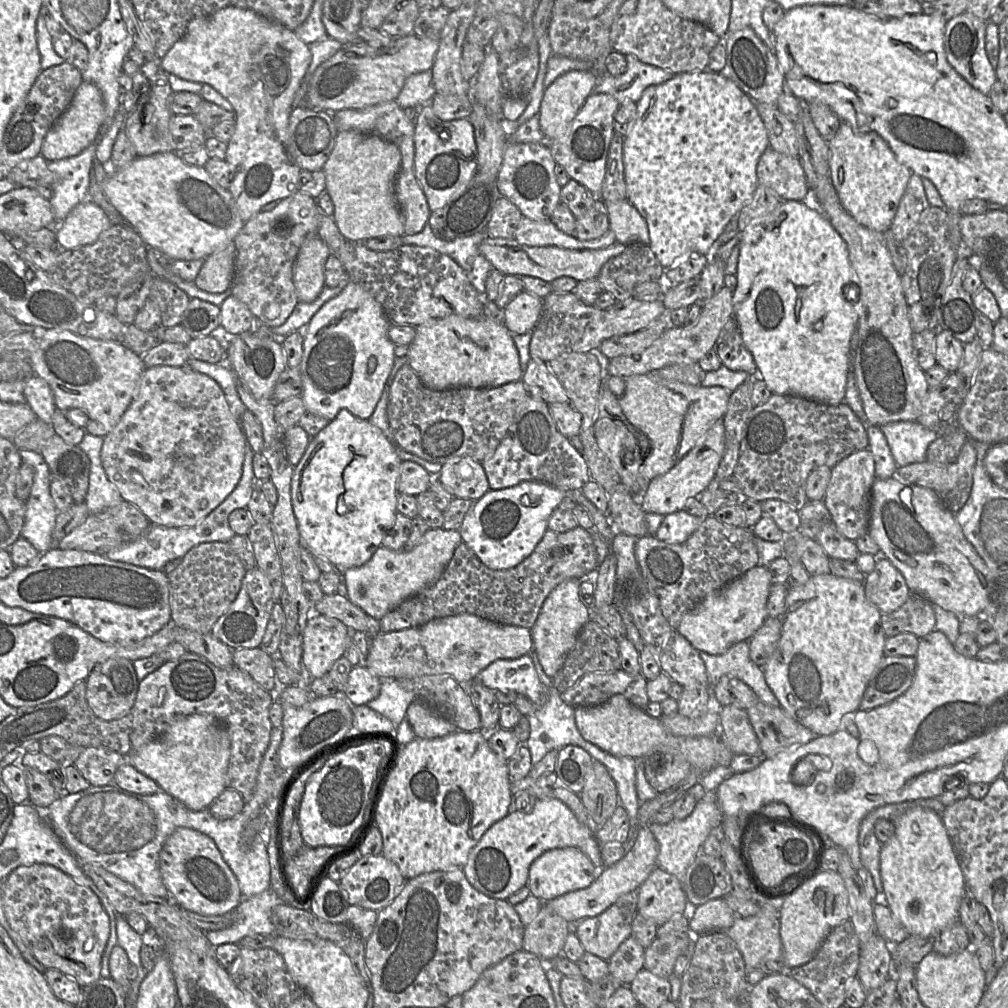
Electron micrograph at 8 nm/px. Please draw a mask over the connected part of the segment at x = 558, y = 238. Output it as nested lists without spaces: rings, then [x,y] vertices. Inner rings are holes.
[[[522,217],[514,239],[530,247],[555,246],[570,250],[604,249],[616,243],[615,234],[610,229],[600,238],[582,241],[558,230],[552,220],[534,221],[527,217]]]

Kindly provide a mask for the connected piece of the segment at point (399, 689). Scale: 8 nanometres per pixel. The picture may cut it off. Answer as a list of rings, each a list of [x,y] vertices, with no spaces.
[[[381,679],[379,695],[367,702],[367,706],[388,718],[397,728],[405,718],[409,704],[416,694],[404,689],[396,679]]]

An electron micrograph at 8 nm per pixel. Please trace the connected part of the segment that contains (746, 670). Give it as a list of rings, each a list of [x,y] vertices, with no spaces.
[[[746,640],[734,644],[720,655],[699,652],[706,667],[709,686],[716,685],[723,675],[736,677],[746,683],[760,701],[773,707],[781,707],[779,700],[766,683],[763,668],[751,660],[749,653],[749,641]]]

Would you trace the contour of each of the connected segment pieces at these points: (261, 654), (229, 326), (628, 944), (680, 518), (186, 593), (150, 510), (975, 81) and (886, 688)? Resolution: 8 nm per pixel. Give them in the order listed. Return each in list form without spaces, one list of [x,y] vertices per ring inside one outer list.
[[[261,648],[233,650],[233,663],[247,672],[263,689],[271,692],[275,688],[273,657]]]
[[[230,295],[221,303],[219,308],[219,329],[222,335],[231,337],[250,331],[254,316],[246,304]]]
[[[632,936],[628,937],[607,961],[609,974],[621,986],[629,986],[637,973],[644,968],[645,950]]]
[[[680,510],[664,517],[655,537],[669,544],[684,543],[704,522],[706,517],[697,517]]]
[[[205,542],[191,548],[181,562],[167,573],[171,622],[181,628],[200,633],[209,633],[215,622],[236,598],[246,570],[228,543]]]
[[[156,366],[145,369],[130,405],[112,431],[103,438],[100,458],[107,478],[116,486],[122,499],[135,505],[150,523],[165,527],[191,527],[214,510],[238,484],[242,474],[246,441],[240,424],[230,412],[223,391],[212,378],[189,367]]]
[[[965,11],[947,22],[944,34],[947,61],[973,88],[984,95],[990,93],[997,80],[996,72],[989,62],[985,47],[988,22]]]
[[[914,656],[884,657],[866,687],[859,710],[886,705],[905,693],[916,671]]]

